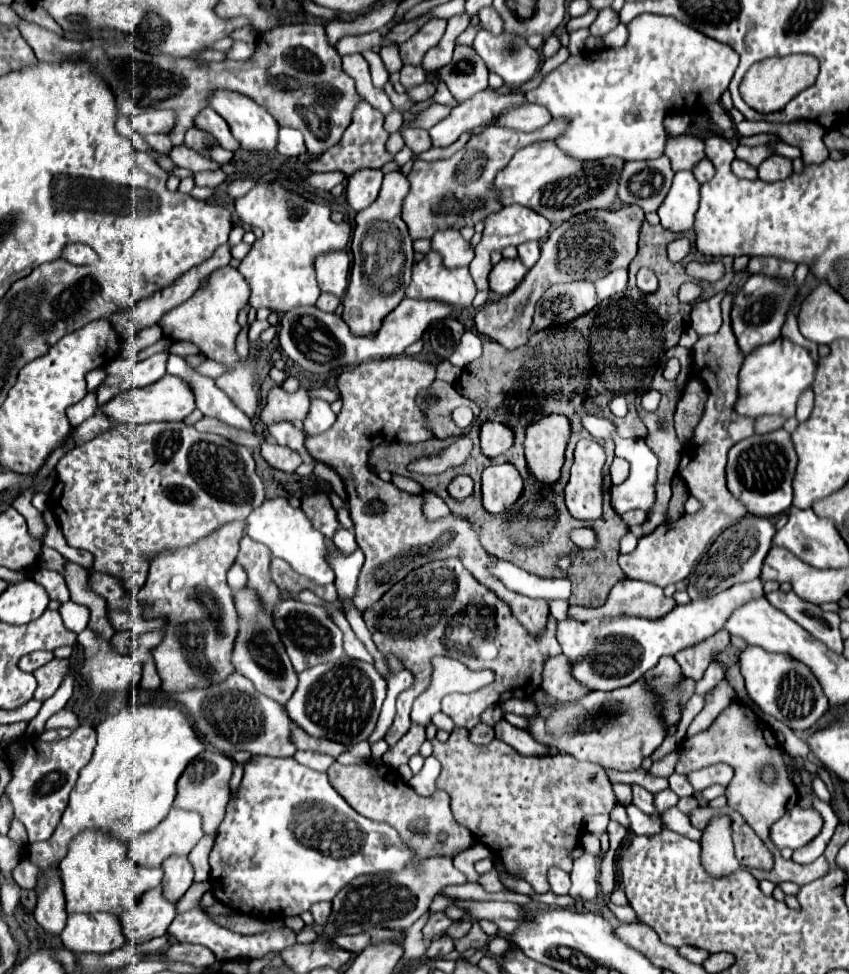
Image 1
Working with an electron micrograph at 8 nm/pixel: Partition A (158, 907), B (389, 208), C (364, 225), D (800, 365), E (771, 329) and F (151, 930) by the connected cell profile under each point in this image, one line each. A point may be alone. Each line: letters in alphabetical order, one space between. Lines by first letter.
A F
B C
D
E

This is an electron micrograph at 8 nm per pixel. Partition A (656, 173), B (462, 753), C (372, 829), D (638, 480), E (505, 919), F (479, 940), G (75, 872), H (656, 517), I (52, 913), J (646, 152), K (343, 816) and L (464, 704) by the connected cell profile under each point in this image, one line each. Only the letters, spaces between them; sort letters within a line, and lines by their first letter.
A
B
C K
D
E
F
G
H
I
J
L

